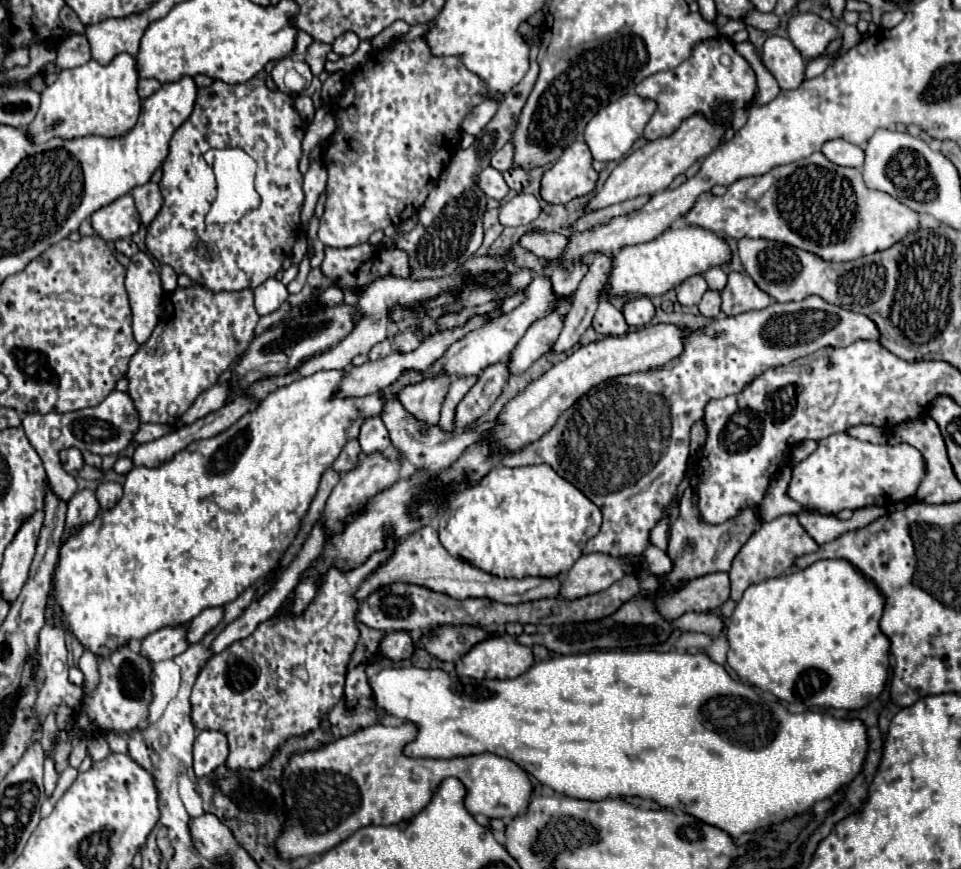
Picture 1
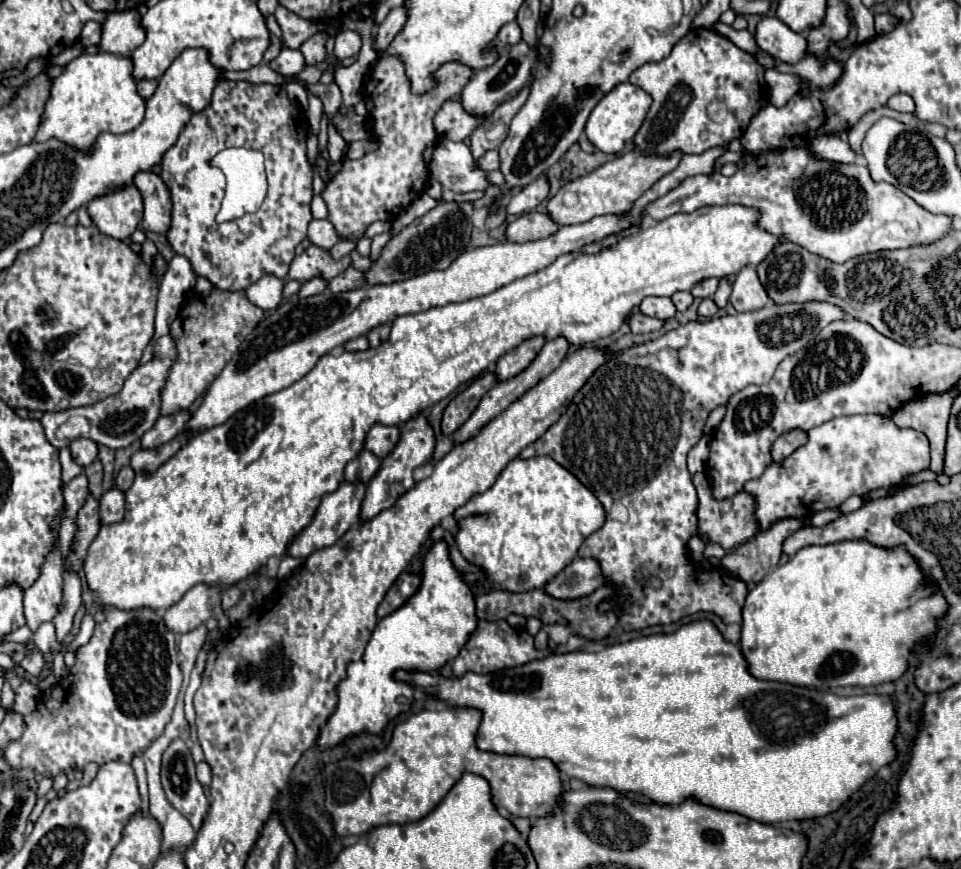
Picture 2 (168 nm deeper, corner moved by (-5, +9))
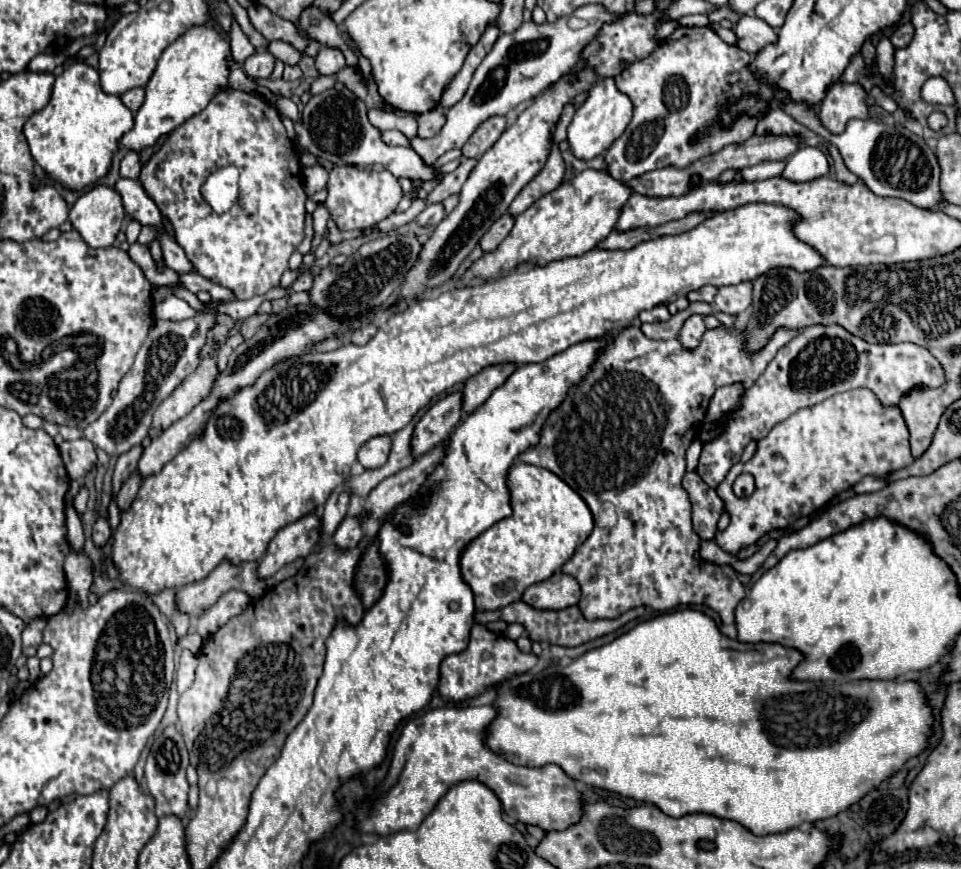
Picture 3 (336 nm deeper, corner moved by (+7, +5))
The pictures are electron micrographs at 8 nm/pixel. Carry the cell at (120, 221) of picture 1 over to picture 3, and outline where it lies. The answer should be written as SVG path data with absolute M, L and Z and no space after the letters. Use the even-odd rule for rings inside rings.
M107 185L83 193L69 211L69 221L93 249L111 247L123 225L125 209L121 195Z

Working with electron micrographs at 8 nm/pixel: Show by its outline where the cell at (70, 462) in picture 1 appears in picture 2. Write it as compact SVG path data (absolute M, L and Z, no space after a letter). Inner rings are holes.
M83 437L81 439L73 439L69 443L69 449L71 449L71 455L73 455L75 463L81 465L81 467L91 465L97 459L97 453L99 453L97 443L91 441L91 439L83 439Z

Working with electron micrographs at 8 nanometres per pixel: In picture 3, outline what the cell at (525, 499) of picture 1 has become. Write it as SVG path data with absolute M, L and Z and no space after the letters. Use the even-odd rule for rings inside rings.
M515 461L505 483L513 515L491 525L461 551L461 575L475 595L477 611L519 601L529 585L549 579L593 531L587 503L549 469Z

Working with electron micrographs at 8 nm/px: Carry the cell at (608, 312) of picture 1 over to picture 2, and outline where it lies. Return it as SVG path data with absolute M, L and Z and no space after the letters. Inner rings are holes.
M633 313L629 317L629 327L633 333L651 333L651 331L657 331L661 329L665 323L661 319L653 319L653 317L647 317L643 313Z

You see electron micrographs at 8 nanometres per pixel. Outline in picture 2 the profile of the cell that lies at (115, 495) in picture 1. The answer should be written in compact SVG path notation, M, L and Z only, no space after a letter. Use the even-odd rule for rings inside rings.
M111 489L101 499L101 523L111 525L121 521L125 513L125 495L119 489Z

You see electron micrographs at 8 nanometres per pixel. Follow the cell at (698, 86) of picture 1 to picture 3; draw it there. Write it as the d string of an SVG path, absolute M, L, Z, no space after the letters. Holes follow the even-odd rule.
M677 27L667 39L657 45L657 49L645 61L633 63L629 69L615 77L617 89L629 95L635 113L625 133L611 145L605 155L609 163L609 173L619 181L629 181L641 173L669 165L683 169L709 153L717 153L717 149L723 149L725 145L747 141L755 133L755 115L743 113L735 117L729 127L725 127L721 123L721 113L741 97L761 97L763 85L749 71L749 63L749 53L741 51L739 47L727 45L711 27Z

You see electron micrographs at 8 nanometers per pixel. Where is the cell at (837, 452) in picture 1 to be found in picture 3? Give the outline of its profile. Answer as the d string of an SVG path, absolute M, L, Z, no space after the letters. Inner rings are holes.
M853 389L825 399L821 405L813 405L809 409L797 411L793 417L775 425L769 437L757 443L757 451L747 463L735 463L727 477L717 487L717 495L725 501L725 509L729 513L729 527L723 533L717 533L717 543L727 553L737 555L739 549L755 545L765 533L775 529L785 529L787 521L797 521L801 517L809 517L819 511L825 503L835 499L841 491L851 489L863 477L887 477L893 471L899 471L913 463L909 449L909 431L901 417L899 407L883 407L877 397L869 389ZM749 473L755 477L755 491L749 497L737 497L733 493L733 481L741 475Z

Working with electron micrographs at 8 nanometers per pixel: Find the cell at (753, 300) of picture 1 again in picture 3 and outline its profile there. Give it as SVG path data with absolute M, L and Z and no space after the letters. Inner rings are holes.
M743 281L737 285L721 287L717 297L715 297L715 309L729 313L729 315L739 315L751 305L751 283Z

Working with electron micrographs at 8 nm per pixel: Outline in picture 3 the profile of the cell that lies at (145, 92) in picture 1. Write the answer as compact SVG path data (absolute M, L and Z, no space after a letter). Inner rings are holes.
M129 89L129 91L125 91L125 93L121 95L121 101L123 101L133 113L137 113L137 109L139 109L141 103L143 103L143 97L145 97L145 89Z

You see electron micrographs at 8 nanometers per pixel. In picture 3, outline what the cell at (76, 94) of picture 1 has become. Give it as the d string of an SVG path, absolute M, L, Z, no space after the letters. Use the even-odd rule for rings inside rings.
M85 61L69 65L53 85L53 95L51 101L45 109L39 113L31 115L29 121L23 127L23 133L27 137L31 157L35 163L49 173L59 185L63 187L73 187L73 189L83 189L85 185L95 183L99 177L103 177L109 167L111 167L111 157L117 151L117 141L133 127L133 113L123 105L119 95L109 95L101 89L99 83L99 73Z

